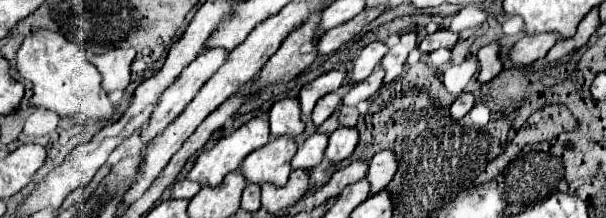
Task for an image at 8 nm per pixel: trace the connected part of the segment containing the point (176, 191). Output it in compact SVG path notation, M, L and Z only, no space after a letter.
M179 180L173 184L173 196L175 200L191 200L197 192L201 190L201 186L197 182L191 180Z

